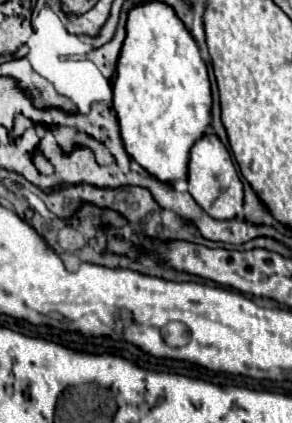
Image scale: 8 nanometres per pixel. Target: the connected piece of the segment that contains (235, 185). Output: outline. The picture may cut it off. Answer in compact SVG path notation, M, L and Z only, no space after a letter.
M206 132L190 148L188 192L216 220L232 220L242 216L242 180L238 178L230 152L214 132Z

